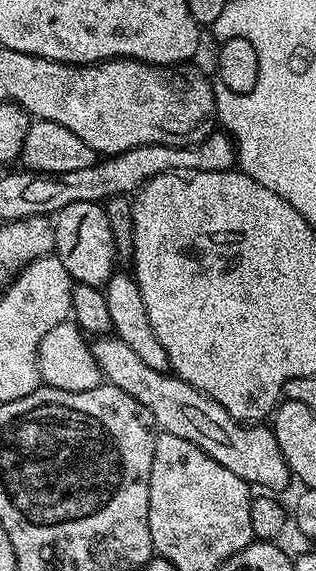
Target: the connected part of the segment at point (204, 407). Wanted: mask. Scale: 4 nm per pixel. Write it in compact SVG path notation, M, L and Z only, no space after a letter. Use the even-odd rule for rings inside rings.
M100 337L93 343L96 344L91 344L90 354L100 368L101 376L107 382L109 379L112 382L109 384L115 390L125 391L134 397L150 416L151 422L160 426L161 432L174 433L174 437L182 437L182 441L198 445L198 449L214 457L218 465L230 469L230 473L242 477L250 485L256 486L257 483L260 486L257 488L280 493L276 491L282 490L288 482L293 482L292 470L282 457L282 449L278 449L278 441L271 426L249 425L236 419L225 407L218 405L218 401L203 395L184 380L143 364L137 353L130 349L130 345L116 337Z

